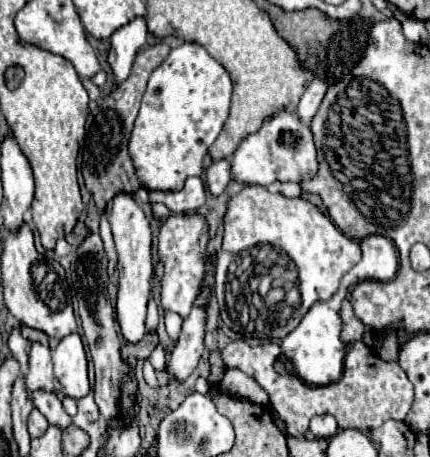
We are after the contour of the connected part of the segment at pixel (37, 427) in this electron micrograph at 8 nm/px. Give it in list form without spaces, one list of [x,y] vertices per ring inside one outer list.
[[[34,407],[34,409],[30,411],[30,417],[28,417],[28,431],[30,431],[30,437],[42,435],[42,433],[46,431],[46,427],[48,427],[46,417]]]

